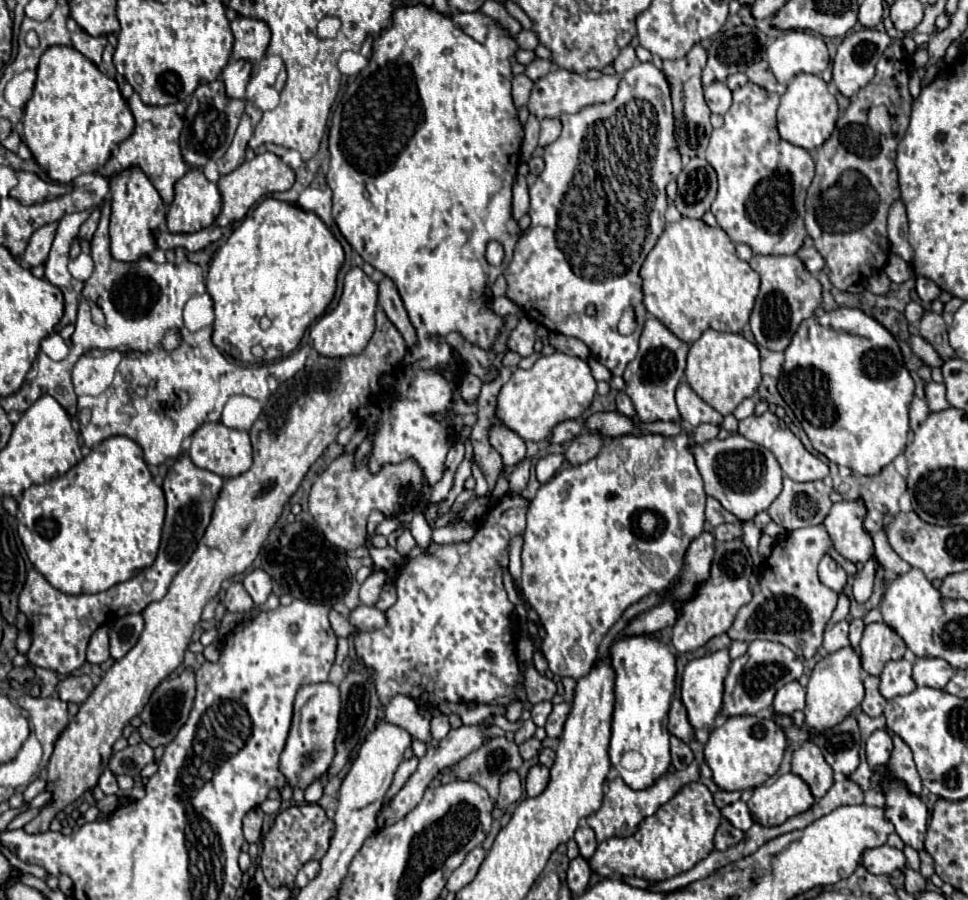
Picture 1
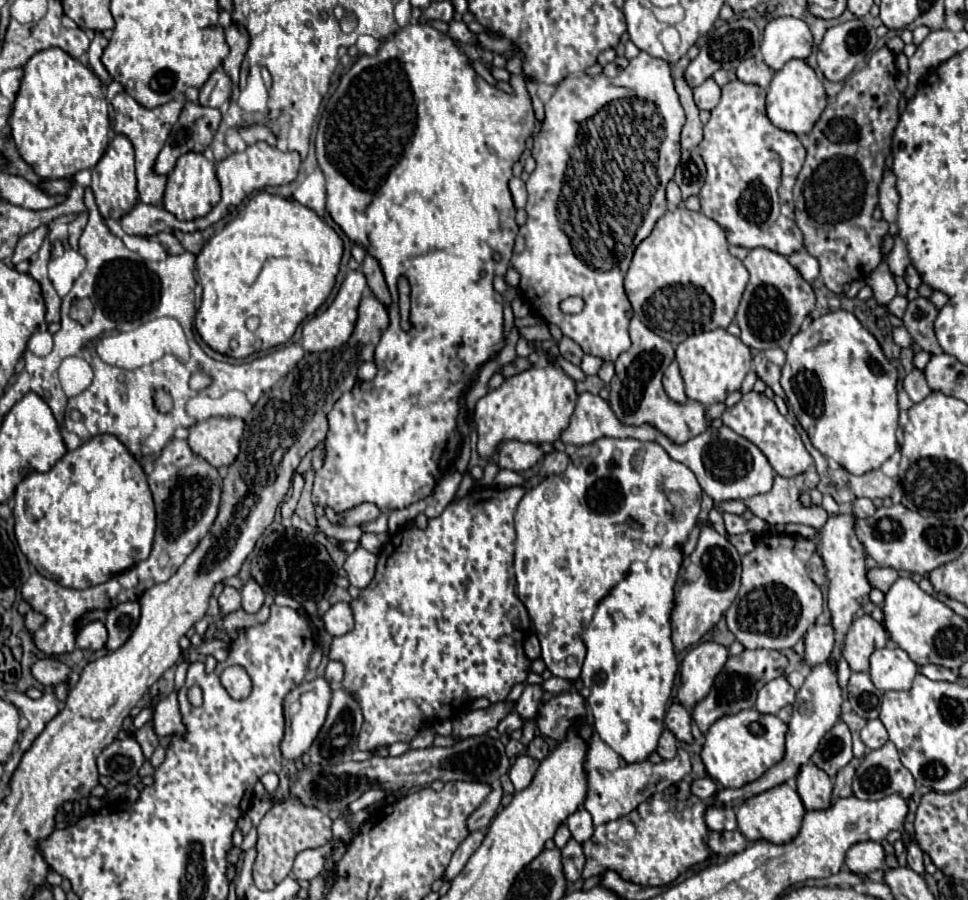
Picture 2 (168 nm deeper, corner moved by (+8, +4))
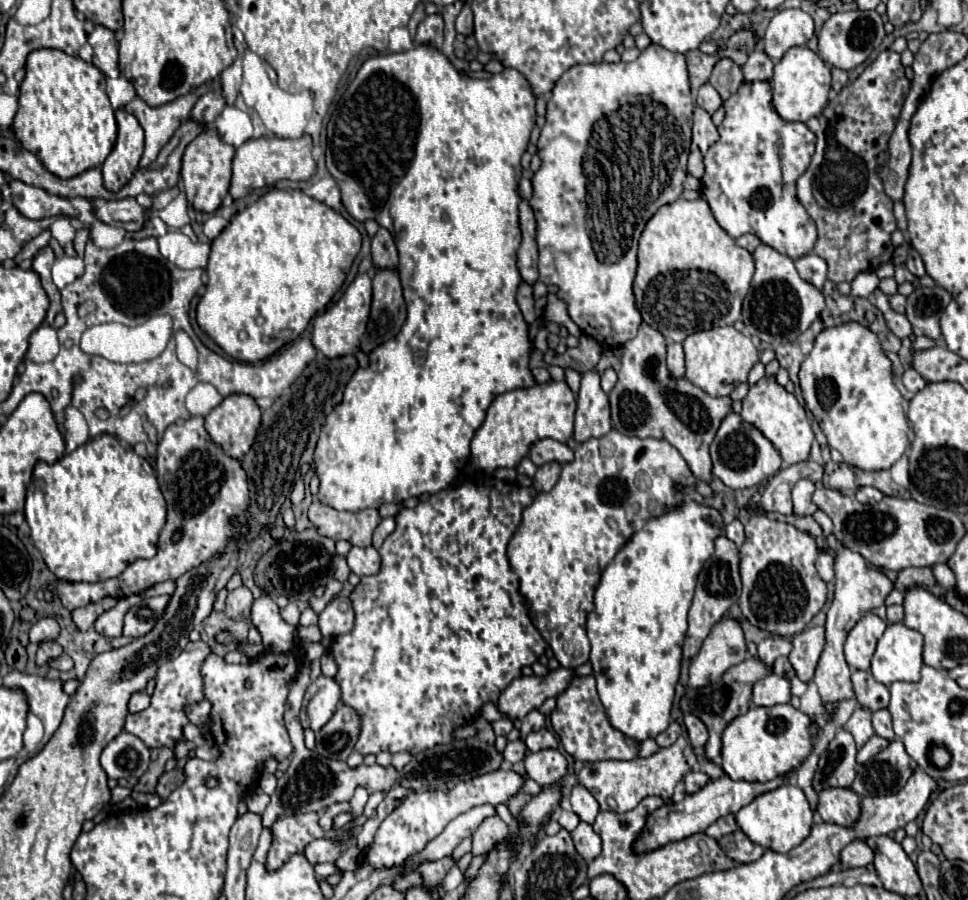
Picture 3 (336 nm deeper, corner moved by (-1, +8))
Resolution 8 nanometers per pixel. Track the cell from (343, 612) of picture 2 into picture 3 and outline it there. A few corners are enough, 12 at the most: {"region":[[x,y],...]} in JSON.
{"region":[[334,596],[318,614],[324,638],[350,632],[354,610],[350,598]]}

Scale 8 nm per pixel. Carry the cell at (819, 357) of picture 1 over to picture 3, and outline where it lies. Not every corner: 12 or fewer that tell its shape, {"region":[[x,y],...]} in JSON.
{"region":[[824,330],[800,386],[846,464],[912,482],[914,436],[876,334]]}

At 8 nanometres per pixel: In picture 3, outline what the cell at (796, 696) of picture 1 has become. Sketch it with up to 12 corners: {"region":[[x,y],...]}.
{"region":[[768,674],[752,688],[752,704],[790,702],[790,682]]}

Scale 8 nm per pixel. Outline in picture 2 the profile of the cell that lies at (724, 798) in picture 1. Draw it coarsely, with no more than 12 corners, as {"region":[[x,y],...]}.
{"region":[[711,778],[693,780],[691,792],[703,802],[713,800],[717,784]]}

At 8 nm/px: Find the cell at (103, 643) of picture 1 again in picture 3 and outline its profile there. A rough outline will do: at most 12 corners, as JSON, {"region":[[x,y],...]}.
{"region":[[142,594],[118,598],[94,628],[108,636],[122,636],[124,614],[142,600]]}

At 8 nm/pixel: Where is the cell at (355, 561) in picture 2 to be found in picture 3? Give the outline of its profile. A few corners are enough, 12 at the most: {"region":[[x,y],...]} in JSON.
{"region":[[352,546],[350,570],[370,576],[380,570],[380,554],[374,546]]}

